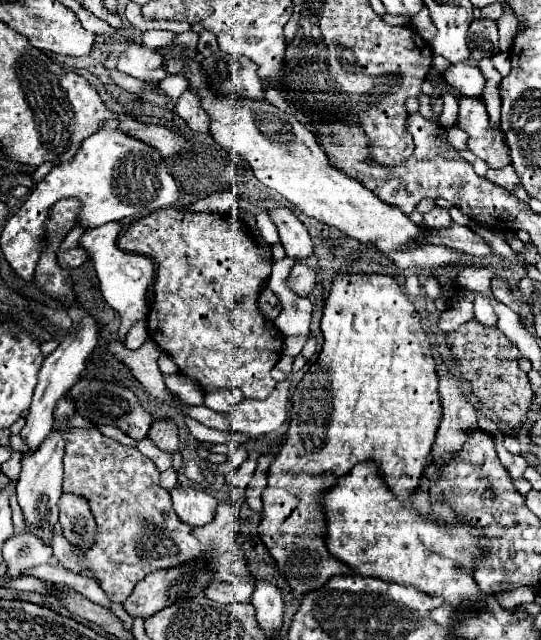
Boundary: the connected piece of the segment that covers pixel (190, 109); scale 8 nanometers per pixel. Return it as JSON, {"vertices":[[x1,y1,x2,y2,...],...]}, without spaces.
{"vertices":[[186,89,178,103,176,103,176,113,188,123,188,127,192,131,208,131,210,127,210,117,206,117,206,111,200,107,202,101,198,101,198,93,194,93,194,89]]}

